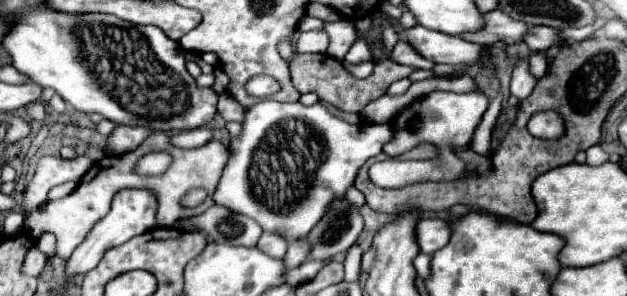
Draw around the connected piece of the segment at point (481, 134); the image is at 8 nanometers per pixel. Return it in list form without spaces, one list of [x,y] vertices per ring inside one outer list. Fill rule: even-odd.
[[[500,93],[490,101],[489,108],[474,132],[470,148],[480,155],[488,156],[492,151],[491,132],[502,109],[502,100],[503,95]]]

